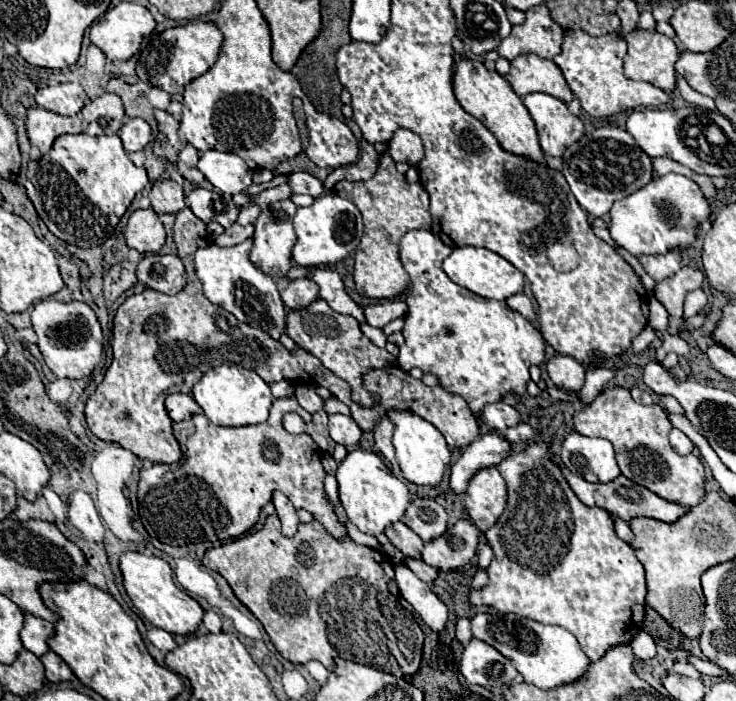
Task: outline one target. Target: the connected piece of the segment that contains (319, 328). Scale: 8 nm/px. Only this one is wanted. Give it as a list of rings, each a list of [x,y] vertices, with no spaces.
[[[318,298],[304,310],[288,312],[288,330],[286,334],[306,352],[314,354],[330,372],[346,380],[350,386],[362,384],[364,374],[374,368],[386,368],[396,364],[396,356],[392,356],[386,348],[374,346],[360,330],[360,324],[352,316],[344,316],[334,312],[326,300]]]

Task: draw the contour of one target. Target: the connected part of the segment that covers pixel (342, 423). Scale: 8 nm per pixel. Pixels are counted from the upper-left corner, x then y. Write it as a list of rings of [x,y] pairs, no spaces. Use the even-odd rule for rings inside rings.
[[[330,414],[328,428],[330,428],[332,440],[342,444],[342,446],[346,446],[346,448],[348,446],[356,446],[360,436],[362,436],[362,430],[354,422],[354,418],[352,416],[344,416],[344,414]]]

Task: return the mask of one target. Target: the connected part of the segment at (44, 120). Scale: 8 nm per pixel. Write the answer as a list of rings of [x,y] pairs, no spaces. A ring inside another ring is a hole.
[[[30,108],[26,120],[30,144],[36,146],[42,154],[46,154],[58,136],[83,133],[82,124],[76,117],[78,116],[60,116],[44,108]]]

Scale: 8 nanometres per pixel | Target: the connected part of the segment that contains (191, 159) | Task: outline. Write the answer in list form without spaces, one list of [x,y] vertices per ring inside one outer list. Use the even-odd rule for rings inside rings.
[[[186,144],[186,148],[182,148],[182,152],[178,154],[176,166],[178,166],[180,174],[192,184],[200,184],[204,180],[204,174],[196,168],[196,164],[198,164],[198,150],[194,146]]]

